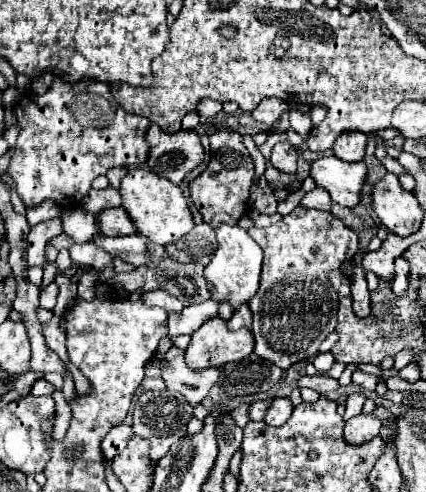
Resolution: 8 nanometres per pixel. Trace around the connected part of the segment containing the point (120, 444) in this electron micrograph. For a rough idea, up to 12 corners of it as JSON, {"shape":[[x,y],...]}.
{"shape":[[119,423],[101,443],[103,455],[113,459],[133,437],[133,427]]}

